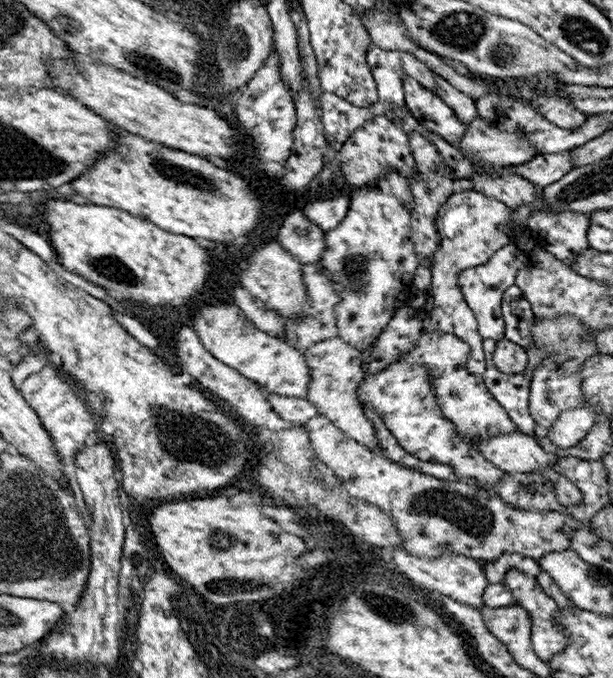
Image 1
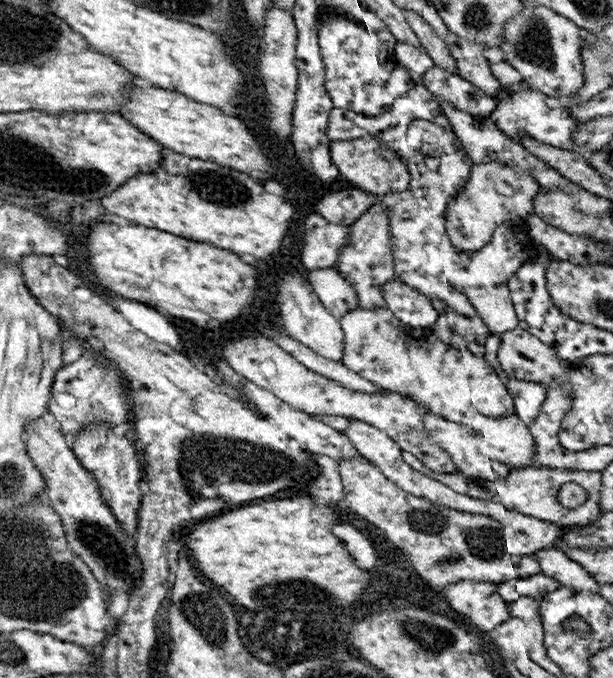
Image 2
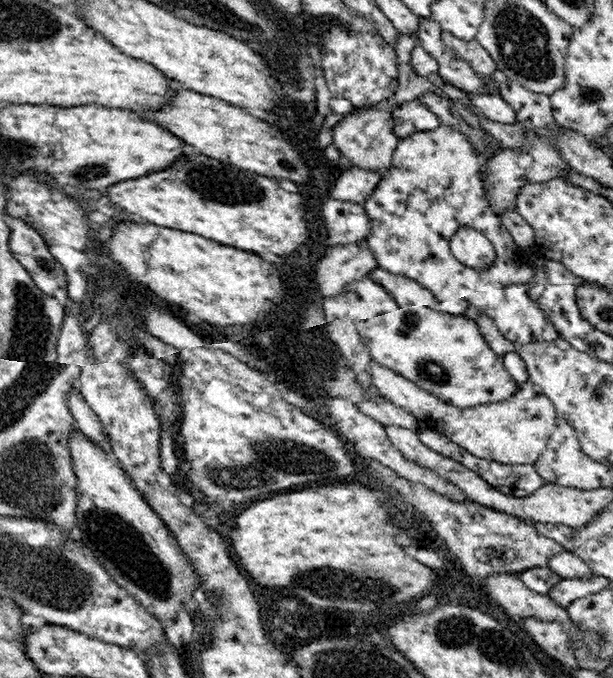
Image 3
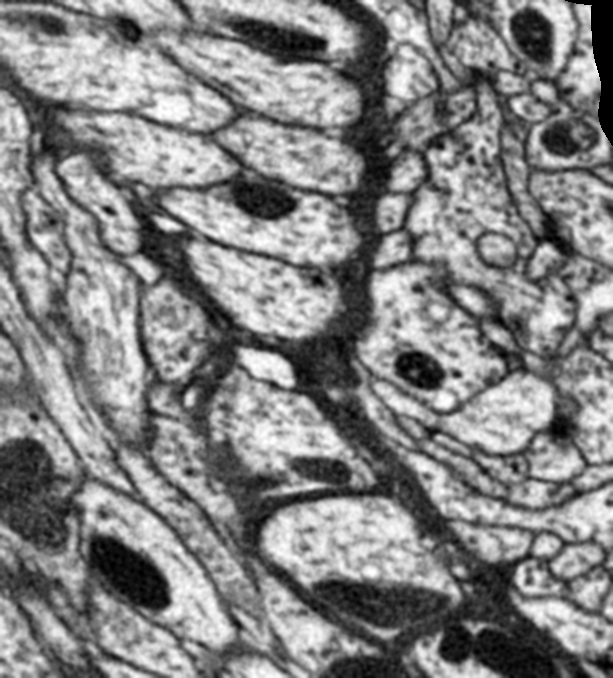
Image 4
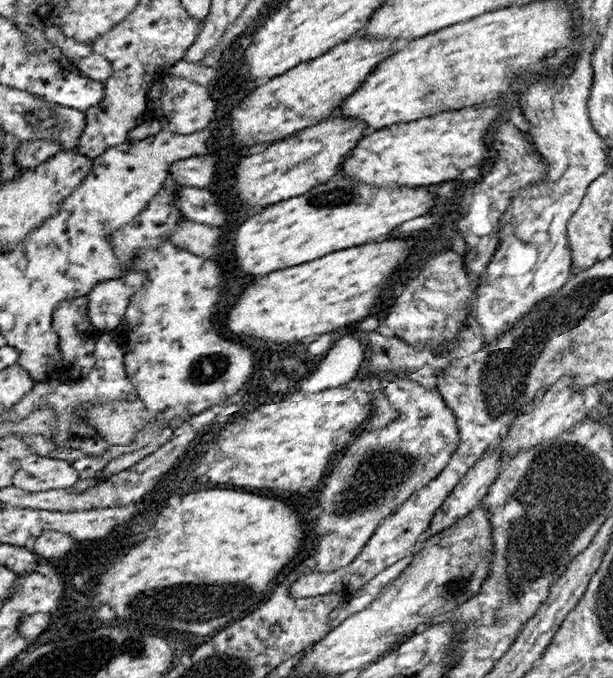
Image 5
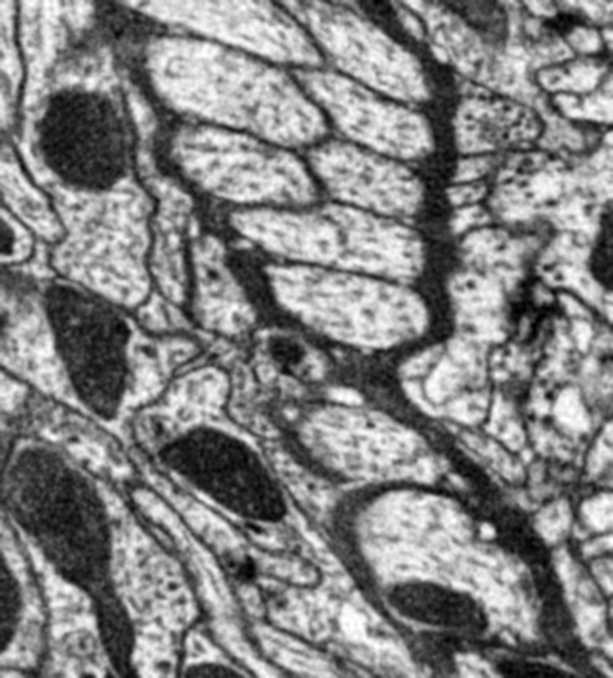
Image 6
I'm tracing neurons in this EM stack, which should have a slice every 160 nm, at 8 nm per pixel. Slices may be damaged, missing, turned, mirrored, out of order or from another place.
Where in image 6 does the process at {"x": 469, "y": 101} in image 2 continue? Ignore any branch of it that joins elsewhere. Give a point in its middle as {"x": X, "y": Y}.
{"x": 609, "y": 107}

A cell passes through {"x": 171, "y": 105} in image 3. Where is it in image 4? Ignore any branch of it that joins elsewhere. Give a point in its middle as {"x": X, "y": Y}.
{"x": 285, "y": 153}

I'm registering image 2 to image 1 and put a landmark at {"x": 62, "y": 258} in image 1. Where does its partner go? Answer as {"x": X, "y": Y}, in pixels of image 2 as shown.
{"x": 68, "y": 272}

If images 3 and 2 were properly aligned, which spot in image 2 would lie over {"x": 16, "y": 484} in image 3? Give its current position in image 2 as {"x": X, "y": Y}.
{"x": 6, "y": 497}

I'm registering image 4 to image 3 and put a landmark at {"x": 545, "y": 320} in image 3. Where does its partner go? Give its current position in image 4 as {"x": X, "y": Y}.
{"x": 535, "y": 316}

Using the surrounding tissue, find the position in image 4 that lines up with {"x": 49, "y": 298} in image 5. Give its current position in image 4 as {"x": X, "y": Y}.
{"x": 578, "y": 294}

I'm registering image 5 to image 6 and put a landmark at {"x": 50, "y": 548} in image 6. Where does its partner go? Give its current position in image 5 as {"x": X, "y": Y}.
{"x": 557, "y": 549}

